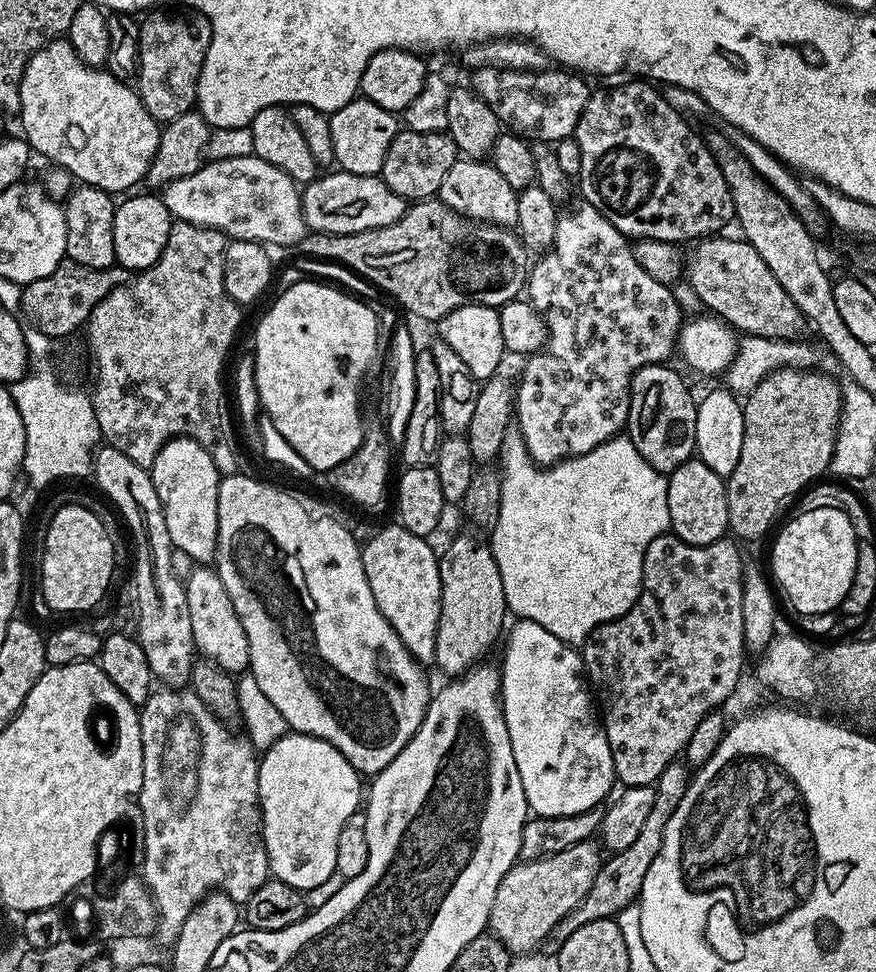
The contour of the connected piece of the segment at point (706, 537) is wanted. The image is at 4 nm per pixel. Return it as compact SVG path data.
M693 458L667 473L668 493L666 506L670 510L671 535L694 546L706 546L710 542L725 539L729 531L728 485L725 477L714 474L698 458Z

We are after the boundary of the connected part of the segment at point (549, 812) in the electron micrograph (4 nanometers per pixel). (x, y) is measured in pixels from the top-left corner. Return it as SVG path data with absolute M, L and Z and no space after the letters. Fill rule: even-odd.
M517 619L515 623L516 625L513 628L511 625L507 629L506 639L503 641L503 644L505 643L504 664L501 663L499 665L500 702L504 706L506 730L510 730L510 746L514 750L514 762L518 765L518 775L522 778L522 790L526 790L526 802L529 809L536 816L573 816L574 814L582 814L591 808L599 808L609 799L608 791L611 790L612 784L615 785L617 783L617 778L614 770L614 758L610 754L610 742L604 733L603 723L598 719L598 712L594 707L593 693L586 683L586 673L581 653L573 645L564 644L558 638L554 638L554 634L550 634L550 630L538 626L538 622Z

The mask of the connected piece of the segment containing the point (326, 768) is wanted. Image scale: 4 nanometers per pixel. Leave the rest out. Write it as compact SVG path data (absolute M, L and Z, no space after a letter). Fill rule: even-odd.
M289 731L272 748L266 749L259 757L258 794L260 795L260 818L264 833L264 845L268 855L268 871L275 879L288 886L307 892L322 882L336 876L338 862L338 834L350 814L361 811L361 773L346 762L346 758L330 742L317 736Z

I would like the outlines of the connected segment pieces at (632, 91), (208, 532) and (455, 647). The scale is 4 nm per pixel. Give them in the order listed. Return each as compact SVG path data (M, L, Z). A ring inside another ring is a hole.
M648 82L628 83L632 84L624 84L621 88L612 88L609 92L593 91L589 95L586 106L582 110L580 121L577 122L574 133L574 139L578 142L578 150L582 150L582 166L580 167L580 175L578 177L578 183L580 183L579 195L587 200L588 203L593 204L623 236L627 236L633 241L657 240L658 242L670 242L671 244L683 245L685 243L684 240L699 242L705 237L715 237L717 234L723 233L725 231L723 228L728 223L733 223L735 206L734 202L731 201L730 187L727 186L726 178L718 168L718 162L711 156L711 152L703 139L699 135L696 137L692 133L690 126L692 124L678 110L674 110L664 100L661 91L657 87L654 87Z
M185 436L168 440L160 447L150 469L154 482L154 490L158 490L158 498L162 502L162 510L166 518L166 530L170 530L170 542L173 549L185 552L197 565L208 566L216 559L216 543L218 542L218 486L222 472L216 469L218 460L202 445Z
M456 536L449 542L448 549L439 553L438 559L442 590L434 664L445 672L445 677L455 678L464 675L481 658L487 657L484 655L495 646L496 639L498 644L506 628L504 616L508 612L508 603L502 590L502 574L498 574L498 562L494 562L494 554L485 541L483 544L476 536Z

